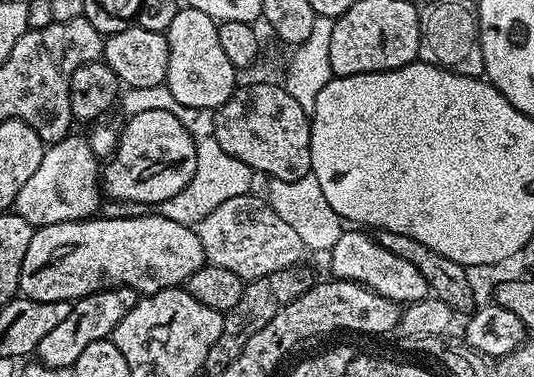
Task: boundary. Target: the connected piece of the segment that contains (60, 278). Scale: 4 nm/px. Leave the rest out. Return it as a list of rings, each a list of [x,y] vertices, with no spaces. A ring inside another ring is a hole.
[[[145,213],[136,217],[103,219],[87,217],[74,223],[57,223],[35,230],[28,253],[24,253],[24,265],[20,265],[19,292],[32,301],[64,301],[70,303],[83,299],[105,287],[127,287],[139,296],[154,295],[169,287],[181,288],[186,280],[207,264],[204,247],[193,226],[177,224],[162,215]]]

